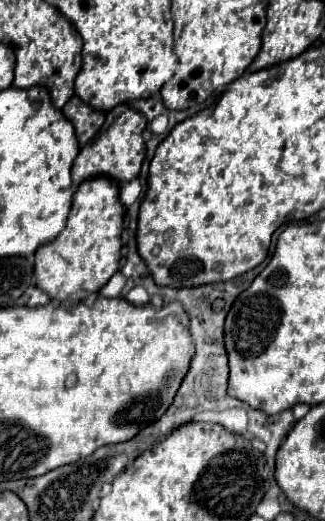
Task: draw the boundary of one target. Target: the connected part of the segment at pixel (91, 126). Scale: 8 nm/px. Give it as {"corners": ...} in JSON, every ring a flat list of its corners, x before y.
{"corners":[[71,97,69,103,65,103,65,107,61,111,73,123,75,135,77,135,77,141,81,147,85,143,89,143,89,139,93,139,93,135,99,131,99,127,105,121,103,111,95,111,95,109,87,107,79,97]]}

